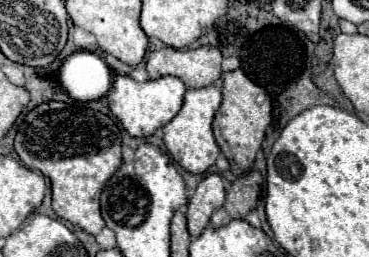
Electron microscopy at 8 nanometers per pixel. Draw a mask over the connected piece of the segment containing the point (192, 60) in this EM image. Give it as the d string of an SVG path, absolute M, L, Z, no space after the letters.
M206 45L198 49L172 49L162 47L148 55L148 75L158 79L164 75L174 75L186 83L186 87L206 87L220 79L222 53L218 47Z

